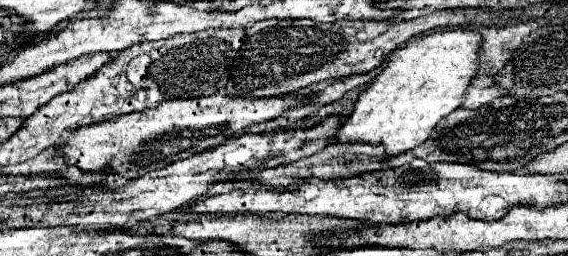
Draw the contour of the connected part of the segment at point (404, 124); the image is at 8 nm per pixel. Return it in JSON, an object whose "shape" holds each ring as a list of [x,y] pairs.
{"shape":[[[458,28],[438,30],[398,48],[384,72],[360,94],[354,112],[340,126],[338,142],[382,144],[388,156],[398,156],[426,142],[436,124],[462,106],[462,98],[478,70],[480,46],[482,36],[478,32]]]}

